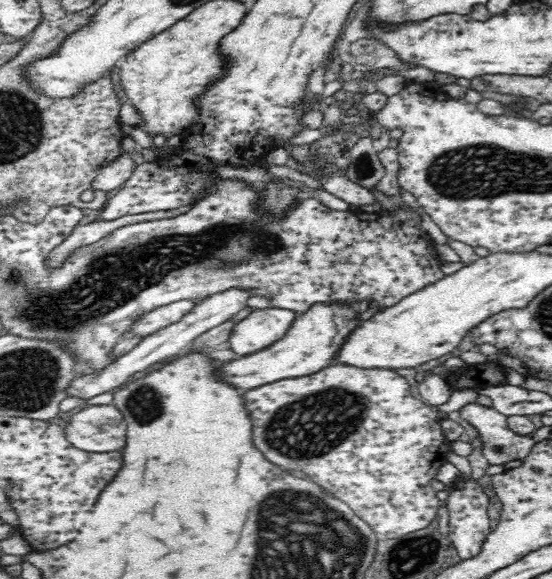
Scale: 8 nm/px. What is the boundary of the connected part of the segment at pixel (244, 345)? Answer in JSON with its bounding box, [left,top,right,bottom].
[227,308,296,355]

